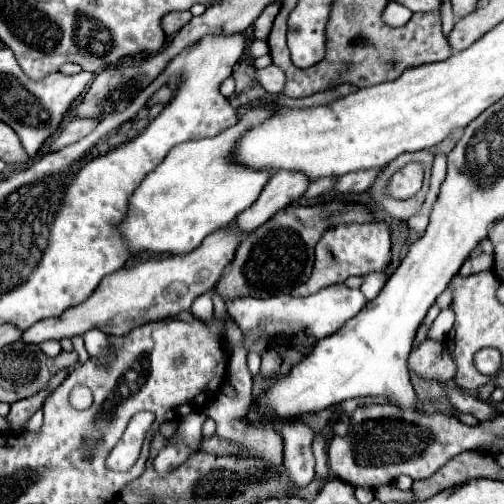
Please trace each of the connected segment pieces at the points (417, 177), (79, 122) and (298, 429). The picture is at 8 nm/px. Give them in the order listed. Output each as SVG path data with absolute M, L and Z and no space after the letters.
M408 163L406 167L402 167L392 175L386 191L394 199L406 199L420 191L422 179L424 179L424 167L420 163Z
M72 119L72 121L64 121L58 131L46 141L44 145L44 151L60 151L62 147L70 145L70 143L76 143L78 139L86 137L94 127L98 125L98 121L92 121L92 119Z
M302 421L278 423L278 429L284 439L284 467L288 469L294 485L304 487L314 477L314 431Z

